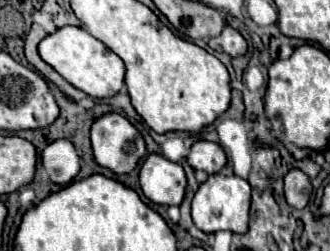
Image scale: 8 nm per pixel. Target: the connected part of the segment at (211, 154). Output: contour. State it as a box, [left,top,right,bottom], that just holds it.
[187,140,227,174]

